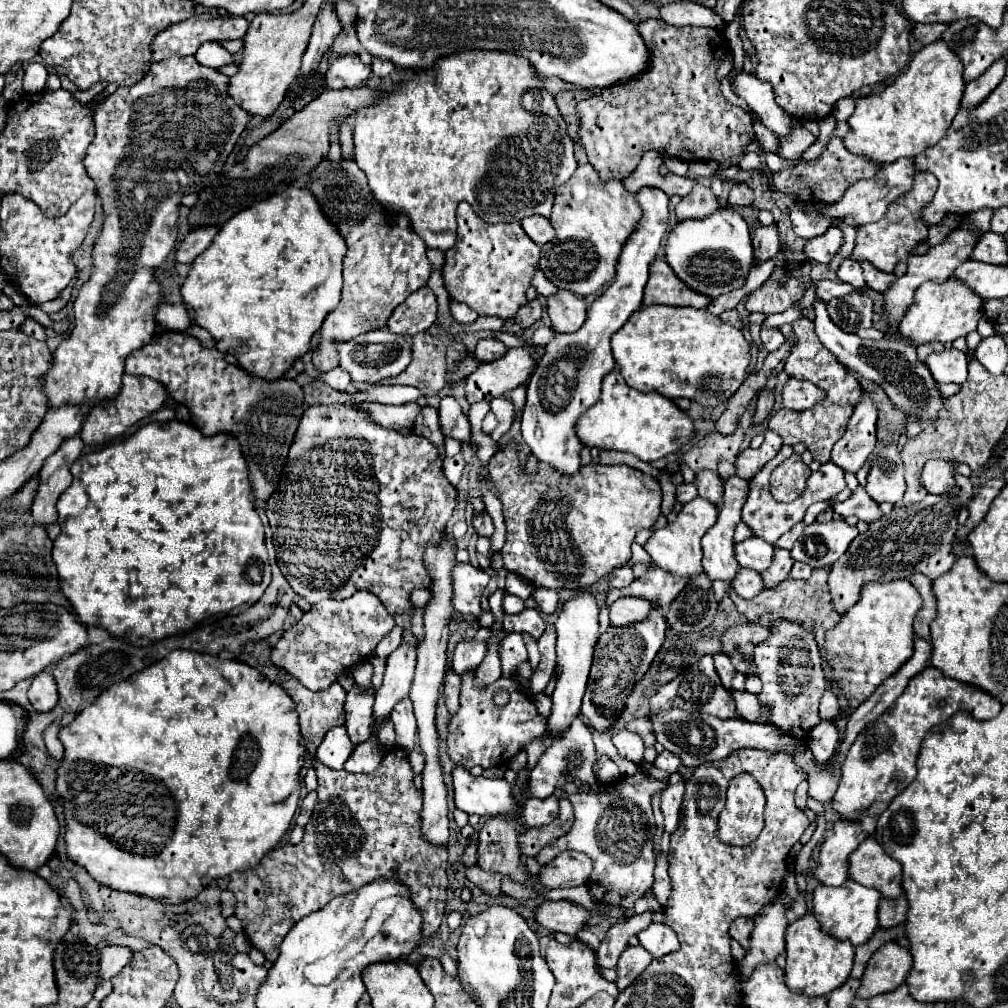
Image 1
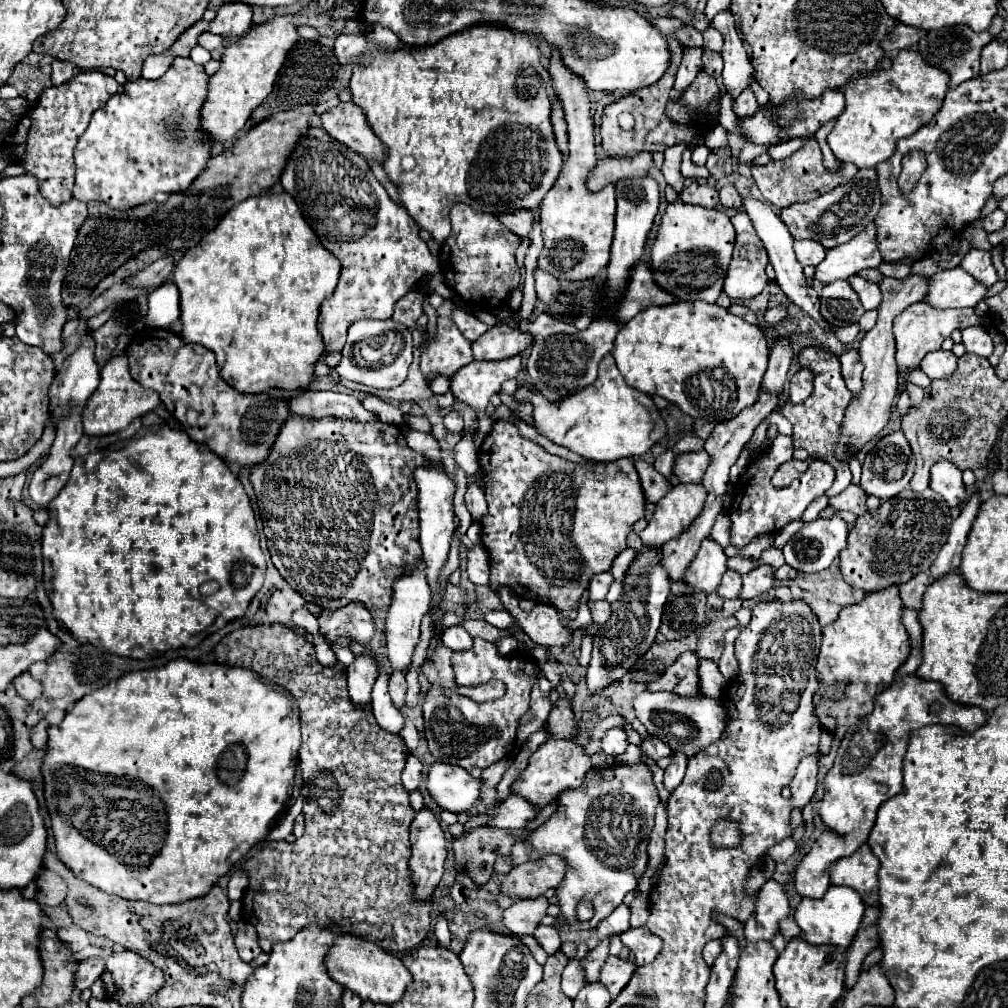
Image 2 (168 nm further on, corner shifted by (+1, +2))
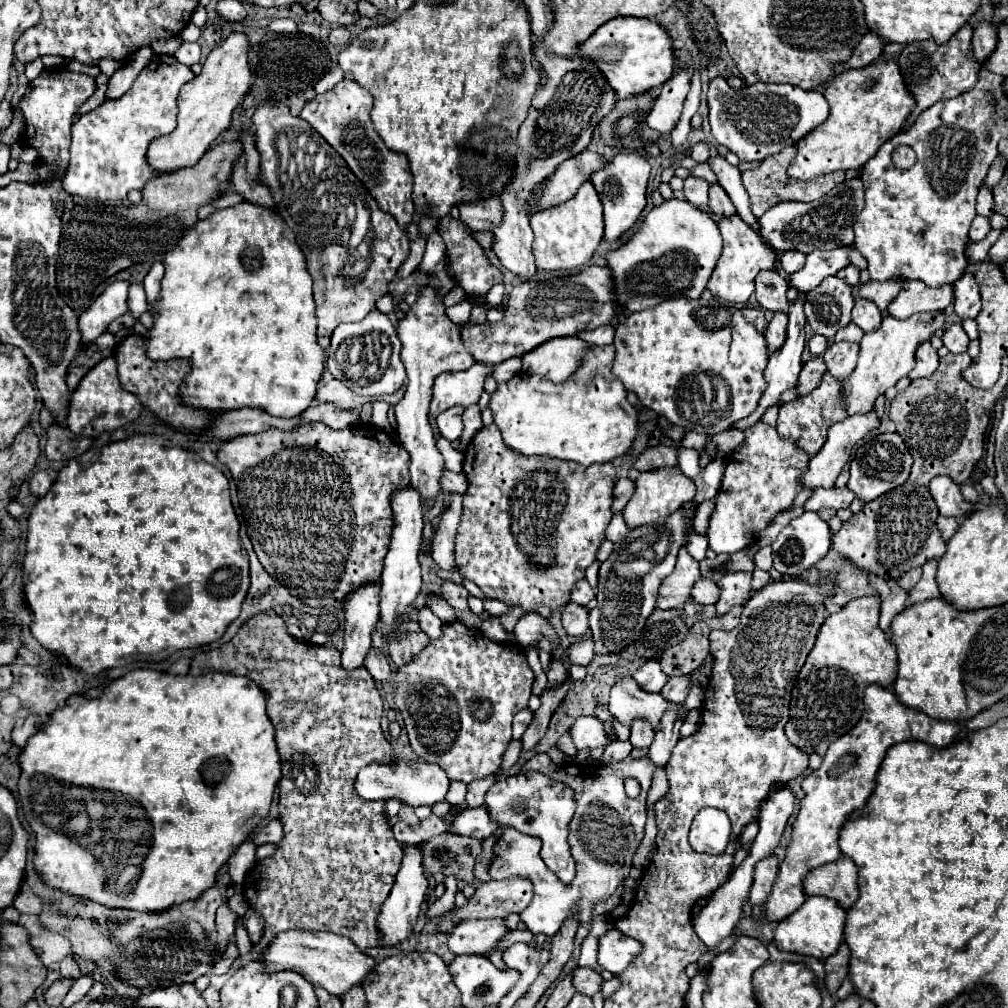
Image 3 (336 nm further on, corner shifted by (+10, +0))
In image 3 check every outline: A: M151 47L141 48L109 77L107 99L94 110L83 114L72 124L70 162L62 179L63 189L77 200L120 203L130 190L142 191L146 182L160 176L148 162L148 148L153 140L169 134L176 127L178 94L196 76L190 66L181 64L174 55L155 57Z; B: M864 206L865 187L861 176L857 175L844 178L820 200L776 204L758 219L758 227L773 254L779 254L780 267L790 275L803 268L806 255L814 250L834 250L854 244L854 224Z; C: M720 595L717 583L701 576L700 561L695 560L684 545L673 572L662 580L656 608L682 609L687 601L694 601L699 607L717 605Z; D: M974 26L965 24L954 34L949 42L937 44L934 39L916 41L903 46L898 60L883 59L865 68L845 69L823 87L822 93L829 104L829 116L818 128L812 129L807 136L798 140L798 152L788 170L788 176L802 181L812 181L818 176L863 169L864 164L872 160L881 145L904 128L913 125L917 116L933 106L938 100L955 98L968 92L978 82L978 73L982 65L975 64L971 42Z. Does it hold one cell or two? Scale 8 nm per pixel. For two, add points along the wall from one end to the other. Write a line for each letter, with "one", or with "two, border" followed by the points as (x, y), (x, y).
A: two, border (155, 58), (140, 72), (124, 93), (116, 98), (107, 99)
B: two, border (779, 254), (787, 250), (797, 250), (805, 255)
C: two, border (702, 577), (690, 590), (690, 598), (692, 600)
D: two, border (897, 60), (901, 77), (914, 99), (913, 109), (903, 124), (905, 127)

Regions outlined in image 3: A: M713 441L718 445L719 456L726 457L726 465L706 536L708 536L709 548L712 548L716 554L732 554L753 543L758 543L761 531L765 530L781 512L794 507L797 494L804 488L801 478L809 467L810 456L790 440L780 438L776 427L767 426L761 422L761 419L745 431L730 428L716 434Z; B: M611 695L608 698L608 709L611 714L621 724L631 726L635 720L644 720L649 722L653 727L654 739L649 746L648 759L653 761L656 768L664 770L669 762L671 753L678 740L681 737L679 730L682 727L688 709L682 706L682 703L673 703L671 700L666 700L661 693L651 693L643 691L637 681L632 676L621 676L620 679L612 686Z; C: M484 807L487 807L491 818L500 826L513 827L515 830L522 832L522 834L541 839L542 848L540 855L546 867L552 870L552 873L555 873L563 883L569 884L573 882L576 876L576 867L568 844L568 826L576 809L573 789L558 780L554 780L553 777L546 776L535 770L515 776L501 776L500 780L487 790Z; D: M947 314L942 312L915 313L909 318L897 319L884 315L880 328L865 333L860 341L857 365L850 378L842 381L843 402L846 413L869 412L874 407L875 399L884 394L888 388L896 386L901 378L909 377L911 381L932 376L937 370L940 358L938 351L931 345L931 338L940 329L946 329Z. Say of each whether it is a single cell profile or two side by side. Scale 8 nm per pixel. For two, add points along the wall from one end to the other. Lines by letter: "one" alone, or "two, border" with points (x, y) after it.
A: two, border (744, 431), (744, 440), (740, 446), (726, 457)
B: two, border (683, 719), (673, 712), (667, 712), (661, 718), (655, 730)
C: one
D: two, border (928, 342), (924, 341), (916, 349), (914, 353), (915, 362), (908, 372), (908, 376)

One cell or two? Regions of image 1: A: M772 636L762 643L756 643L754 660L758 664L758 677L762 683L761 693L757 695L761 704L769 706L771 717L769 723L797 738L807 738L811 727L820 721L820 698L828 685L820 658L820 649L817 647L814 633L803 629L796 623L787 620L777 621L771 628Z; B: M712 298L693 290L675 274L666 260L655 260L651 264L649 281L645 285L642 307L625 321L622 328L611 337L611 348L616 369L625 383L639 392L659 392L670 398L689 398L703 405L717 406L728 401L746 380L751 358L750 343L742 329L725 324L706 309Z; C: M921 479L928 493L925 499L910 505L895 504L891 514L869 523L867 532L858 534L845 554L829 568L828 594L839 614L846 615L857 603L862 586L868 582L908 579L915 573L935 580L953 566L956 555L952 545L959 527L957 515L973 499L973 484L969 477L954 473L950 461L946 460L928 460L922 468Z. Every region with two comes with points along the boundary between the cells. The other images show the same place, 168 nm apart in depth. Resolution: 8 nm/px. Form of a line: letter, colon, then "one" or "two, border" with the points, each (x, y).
A: one
B: two, border (642, 305), (662, 303), (705, 309)
C: two, border (954, 473), (954, 485), (948, 491), (928, 494)

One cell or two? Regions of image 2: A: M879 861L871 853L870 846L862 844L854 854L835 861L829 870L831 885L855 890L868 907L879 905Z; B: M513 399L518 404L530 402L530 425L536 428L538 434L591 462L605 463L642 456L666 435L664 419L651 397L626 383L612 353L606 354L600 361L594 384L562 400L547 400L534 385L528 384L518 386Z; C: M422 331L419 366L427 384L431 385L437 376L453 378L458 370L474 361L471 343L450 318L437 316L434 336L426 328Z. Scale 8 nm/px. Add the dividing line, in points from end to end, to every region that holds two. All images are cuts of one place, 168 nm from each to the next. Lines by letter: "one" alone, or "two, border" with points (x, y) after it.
A: one
B: one
C: one

